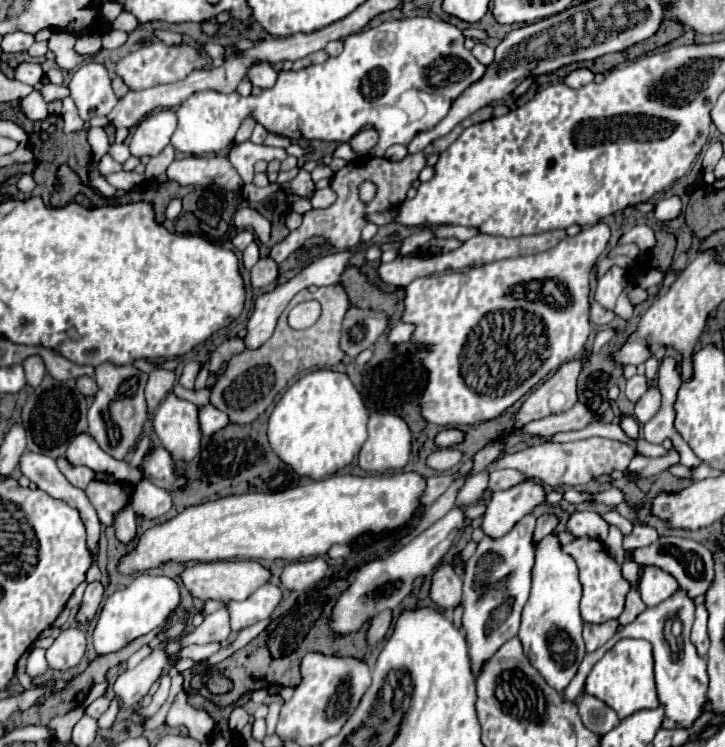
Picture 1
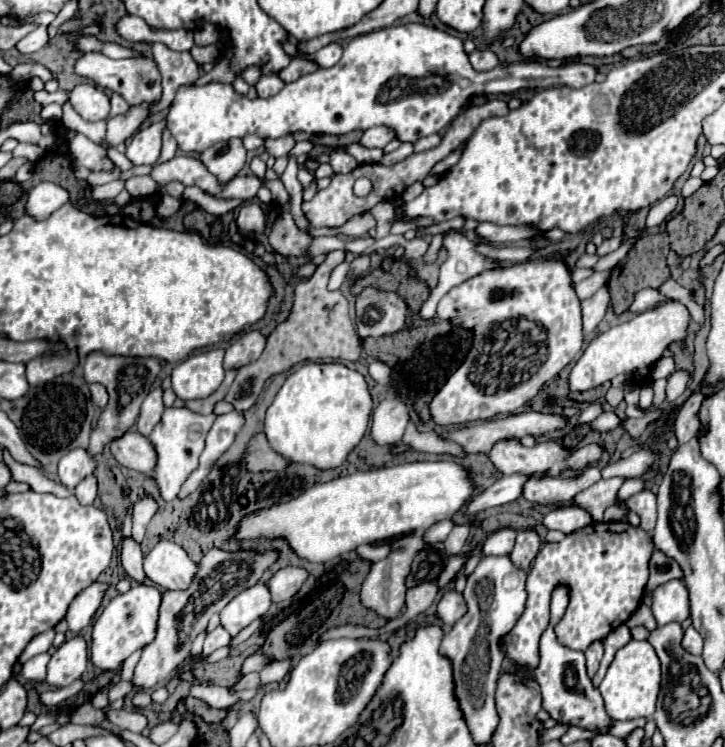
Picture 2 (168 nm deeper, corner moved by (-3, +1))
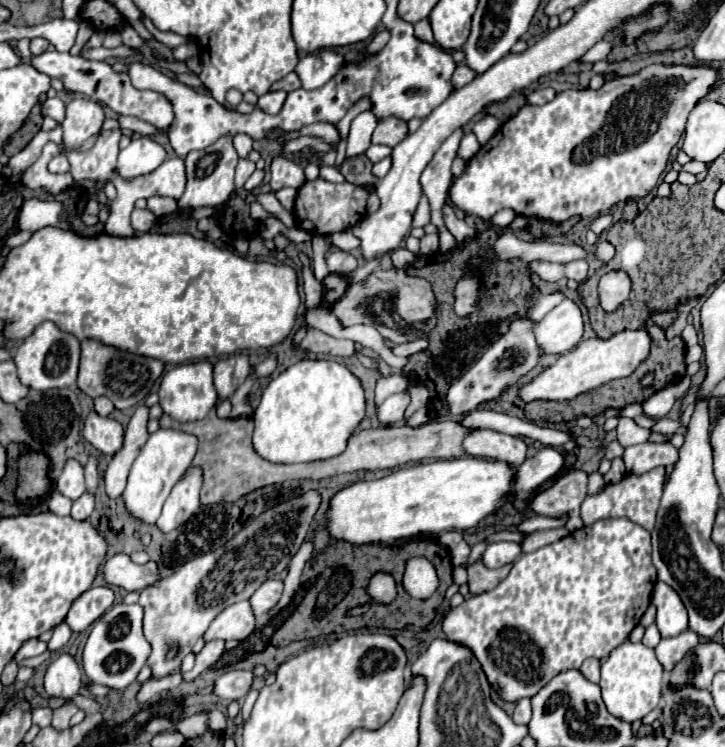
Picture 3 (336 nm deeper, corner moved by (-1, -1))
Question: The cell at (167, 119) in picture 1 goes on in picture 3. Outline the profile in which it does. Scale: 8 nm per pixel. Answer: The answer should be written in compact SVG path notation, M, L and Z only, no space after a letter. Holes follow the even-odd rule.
M132 137L130 145L118 155L118 175L126 181L152 173L160 163L164 163L166 151L160 143L150 137Z

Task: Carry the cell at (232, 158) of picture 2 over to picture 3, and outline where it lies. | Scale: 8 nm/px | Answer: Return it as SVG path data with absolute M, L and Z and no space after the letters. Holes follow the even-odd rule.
M220 137L214 145L202 151L188 153L184 163L186 163L186 189L182 197L176 201L180 211L198 209L198 207L214 207L230 199L234 191L234 169L238 163L238 153L232 145L232 137Z

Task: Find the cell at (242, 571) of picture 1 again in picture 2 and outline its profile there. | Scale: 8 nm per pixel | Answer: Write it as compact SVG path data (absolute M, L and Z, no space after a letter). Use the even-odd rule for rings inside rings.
M160 541L144 557L144 573L162 589L186 589L198 573L198 565L172 541Z

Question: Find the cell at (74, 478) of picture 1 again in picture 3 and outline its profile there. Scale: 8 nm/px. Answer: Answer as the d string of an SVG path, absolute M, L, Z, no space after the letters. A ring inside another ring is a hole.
M84 493L80 499L76 499L76 501L72 503L72 513L70 513L70 517L76 519L76 521L84 521L84 519L90 517L92 511L94 511L94 497L88 495L88 493Z

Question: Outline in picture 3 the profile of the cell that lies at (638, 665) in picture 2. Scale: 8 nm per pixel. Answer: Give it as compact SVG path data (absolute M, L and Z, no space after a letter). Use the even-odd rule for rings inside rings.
M632 641L622 643L602 663L602 677L598 685L602 687L602 697L608 711L628 723L646 717L660 703L662 675L664 669L656 659L654 649L646 647L644 643L632 643Z

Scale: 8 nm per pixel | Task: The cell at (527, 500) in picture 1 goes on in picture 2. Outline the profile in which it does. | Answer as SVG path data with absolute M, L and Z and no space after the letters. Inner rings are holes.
M500 527L496 533L492 533L484 539L482 553L484 555L506 555L514 547L514 539L516 539L514 527Z

